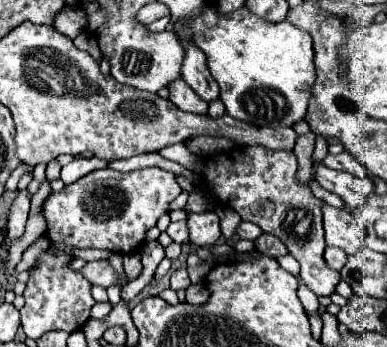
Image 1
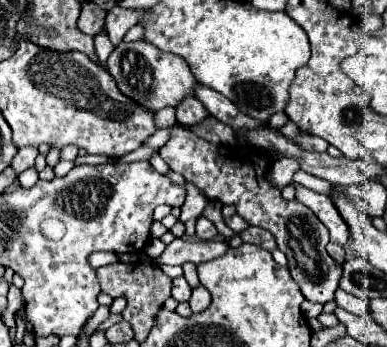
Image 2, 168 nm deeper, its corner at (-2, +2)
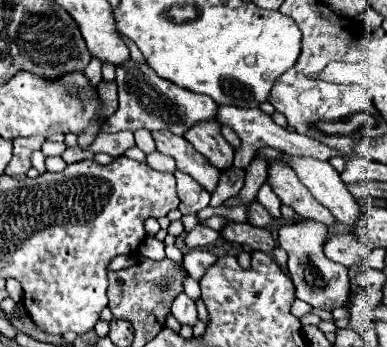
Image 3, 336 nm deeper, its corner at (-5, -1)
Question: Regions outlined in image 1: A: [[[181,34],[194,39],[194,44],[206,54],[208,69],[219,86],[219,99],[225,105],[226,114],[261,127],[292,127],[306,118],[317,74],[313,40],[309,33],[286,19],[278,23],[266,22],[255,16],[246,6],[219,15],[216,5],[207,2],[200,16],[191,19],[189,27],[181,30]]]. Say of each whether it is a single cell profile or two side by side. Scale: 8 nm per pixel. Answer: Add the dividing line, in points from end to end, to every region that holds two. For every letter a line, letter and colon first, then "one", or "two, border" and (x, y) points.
A: one

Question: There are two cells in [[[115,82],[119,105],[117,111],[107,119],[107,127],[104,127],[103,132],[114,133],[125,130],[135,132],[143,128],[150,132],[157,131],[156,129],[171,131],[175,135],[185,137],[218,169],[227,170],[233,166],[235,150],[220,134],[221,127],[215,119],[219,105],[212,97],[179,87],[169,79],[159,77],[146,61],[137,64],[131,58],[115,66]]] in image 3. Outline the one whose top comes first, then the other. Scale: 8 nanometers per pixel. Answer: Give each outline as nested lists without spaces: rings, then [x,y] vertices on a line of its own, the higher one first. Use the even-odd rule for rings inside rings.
[[[129,58],[121,65],[115,66],[115,82],[119,105],[117,111],[107,119],[107,127],[103,129],[105,133],[125,130],[135,132],[145,128],[150,132],[160,129],[183,136],[195,123],[215,118],[219,106],[208,95],[193,93],[169,79],[159,77],[146,61],[137,64],[134,59]]]
[[[215,118],[201,120],[185,131],[183,137],[193,147],[205,155],[206,159],[221,170],[227,170],[233,166],[235,150],[220,134],[220,124]]]

